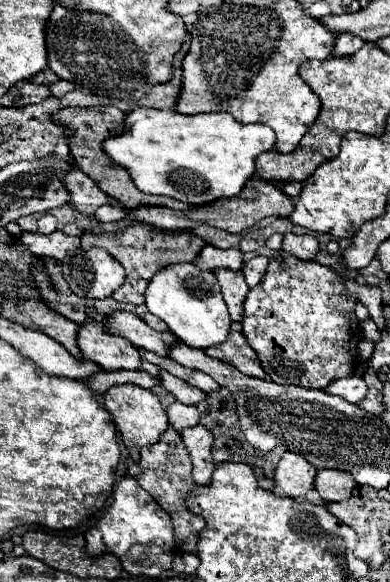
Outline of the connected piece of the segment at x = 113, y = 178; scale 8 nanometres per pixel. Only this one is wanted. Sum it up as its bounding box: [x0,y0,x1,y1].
[52,106,192,208]

